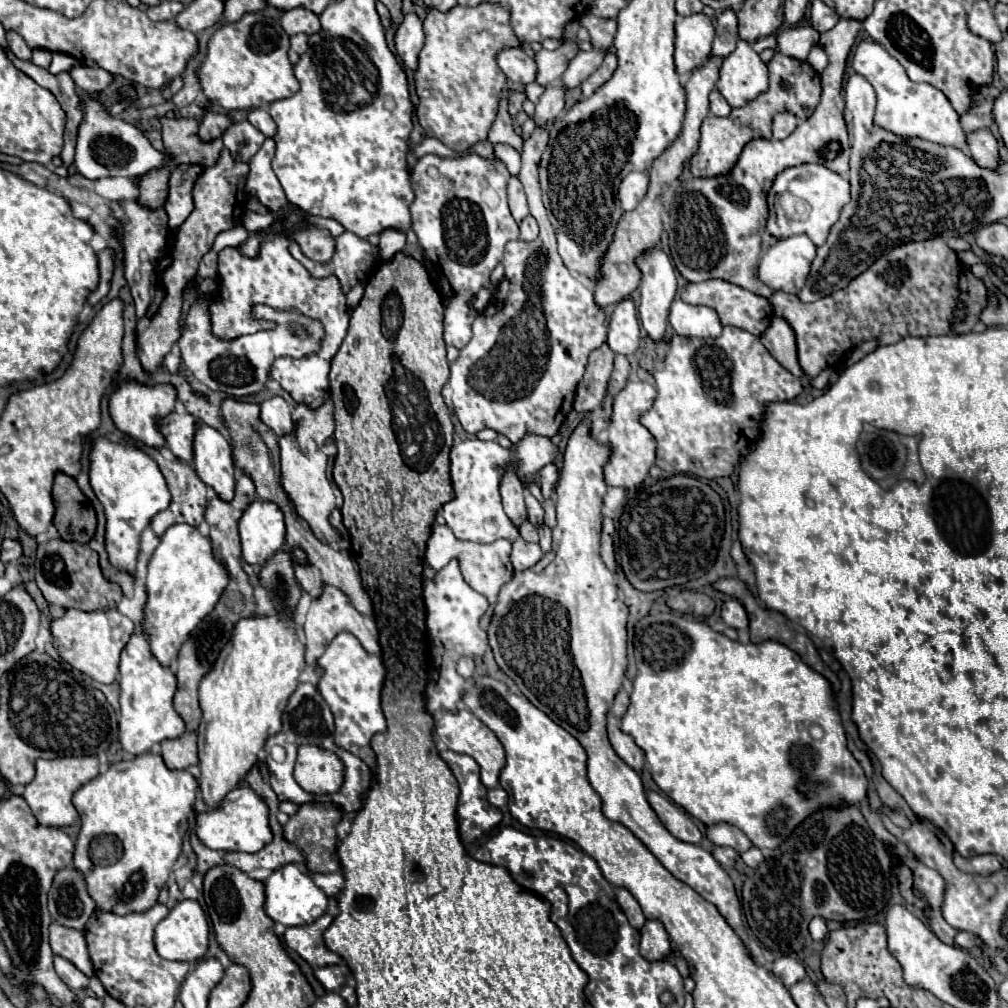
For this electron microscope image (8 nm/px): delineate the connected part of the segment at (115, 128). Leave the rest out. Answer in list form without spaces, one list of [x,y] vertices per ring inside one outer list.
[[[89,94],[81,96],[81,108],[83,120],[77,132],[75,166],[85,178],[97,180],[105,176],[141,176],[145,170],[161,166],[161,158],[165,158],[165,154],[157,152],[135,124],[111,116],[103,102],[91,98]]]

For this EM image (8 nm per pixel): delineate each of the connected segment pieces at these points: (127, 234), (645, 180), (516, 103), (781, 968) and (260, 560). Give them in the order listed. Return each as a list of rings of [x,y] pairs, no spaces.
[[[123,200],[123,210],[127,212],[129,224],[123,224],[123,236],[121,242],[125,246],[125,278],[129,282],[135,306],[137,306],[137,318],[145,318],[147,308],[151,304],[151,286],[153,286],[153,272],[155,266],[163,254],[163,248],[167,244],[167,214],[161,210],[145,210],[145,206],[137,206],[137,202]]]
[[[629,172],[619,186],[619,200],[623,210],[633,210],[639,204],[639,200],[647,194],[647,186],[649,186],[649,174]]]
[[[517,92],[509,94],[509,114],[511,114],[511,118],[517,116],[517,112],[521,110],[521,106],[525,102],[525,98],[527,98],[525,94],[517,94]]]
[[[783,956],[783,958],[777,958],[773,962],[773,974],[785,984],[785,986],[793,986],[795,982],[803,980],[805,978],[805,968],[801,962],[789,958],[789,956]]]
[[[257,498],[245,510],[241,522],[241,544],[243,560],[247,564],[263,566],[285,544],[285,522],[283,512],[277,504]]]

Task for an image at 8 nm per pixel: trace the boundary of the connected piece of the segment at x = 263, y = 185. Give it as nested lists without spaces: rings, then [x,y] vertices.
[[[267,138],[261,150],[249,162],[245,188],[251,196],[255,196],[269,210],[281,210],[283,206],[289,206],[289,200],[285,198],[285,192],[281,190],[281,184],[277,182],[277,176],[271,168],[273,154],[275,154],[275,142]]]

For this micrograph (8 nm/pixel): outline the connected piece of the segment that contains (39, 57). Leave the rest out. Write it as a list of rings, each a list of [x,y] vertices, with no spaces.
[[[33,50],[33,58],[31,62],[35,66],[41,66],[41,68],[49,68],[52,60],[52,52],[47,52],[47,50]]]

